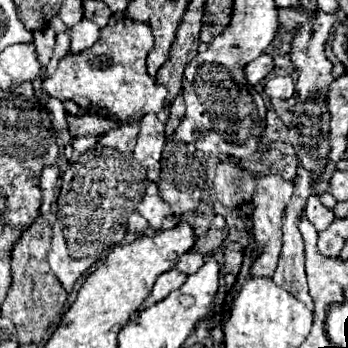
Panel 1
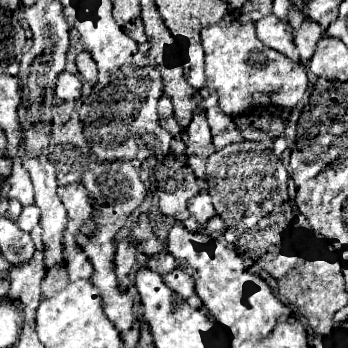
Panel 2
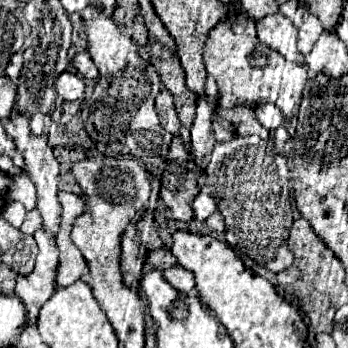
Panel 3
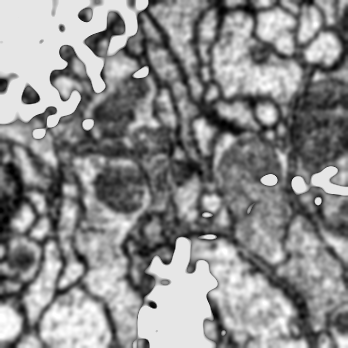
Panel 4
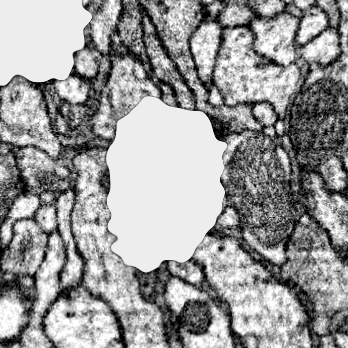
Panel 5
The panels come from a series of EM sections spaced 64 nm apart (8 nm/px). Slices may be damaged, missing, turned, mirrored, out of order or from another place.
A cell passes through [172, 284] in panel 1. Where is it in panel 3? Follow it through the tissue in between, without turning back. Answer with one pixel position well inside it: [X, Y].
[182, 279]

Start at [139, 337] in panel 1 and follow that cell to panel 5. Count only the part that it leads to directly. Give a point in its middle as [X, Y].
[206, 330]

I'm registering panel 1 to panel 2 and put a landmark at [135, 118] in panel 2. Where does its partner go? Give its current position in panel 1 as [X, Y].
[205, 110]

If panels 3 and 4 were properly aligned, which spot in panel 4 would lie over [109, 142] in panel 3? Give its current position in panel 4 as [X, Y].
[111, 143]

